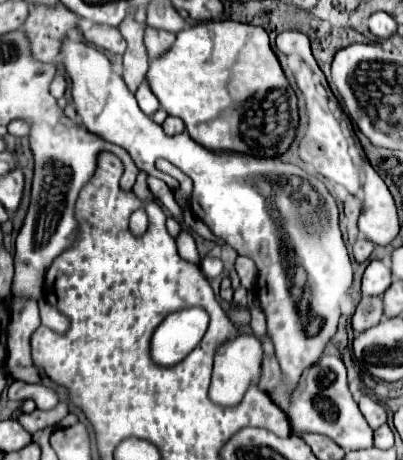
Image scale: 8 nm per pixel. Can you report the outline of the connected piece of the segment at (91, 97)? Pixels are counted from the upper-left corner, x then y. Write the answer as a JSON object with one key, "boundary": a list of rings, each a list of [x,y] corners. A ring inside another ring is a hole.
{"boundary":[[[64,38],[60,54],[64,70],[72,80],[72,98],[82,126],[102,140],[122,146],[132,156],[136,166],[150,176],[154,176],[154,162],[158,158],[166,158],[178,166],[194,182],[190,196],[192,214],[200,218],[218,238],[228,242],[240,256],[248,256],[256,262],[258,282],[254,290],[266,314],[268,334],[274,342],[276,358],[282,370],[282,382],[270,392],[270,398],[278,408],[288,412],[300,374],[320,358],[326,342],[334,336],[340,318],[338,302],[352,284],[352,266],[338,228],[338,208],[334,198],[320,180],[308,176],[296,166],[284,164],[280,158],[212,152],[194,142],[188,132],[166,136],[162,126],[152,122],[152,118],[140,110],[124,80],[112,74],[110,62],[100,50],[84,42]],[[288,180],[292,180],[292,190]],[[282,238],[290,242],[296,264],[300,264],[308,274],[306,286],[312,294],[308,304],[316,318],[320,318],[320,328],[314,336],[306,336],[296,302],[290,294],[288,270],[282,264]]]}

